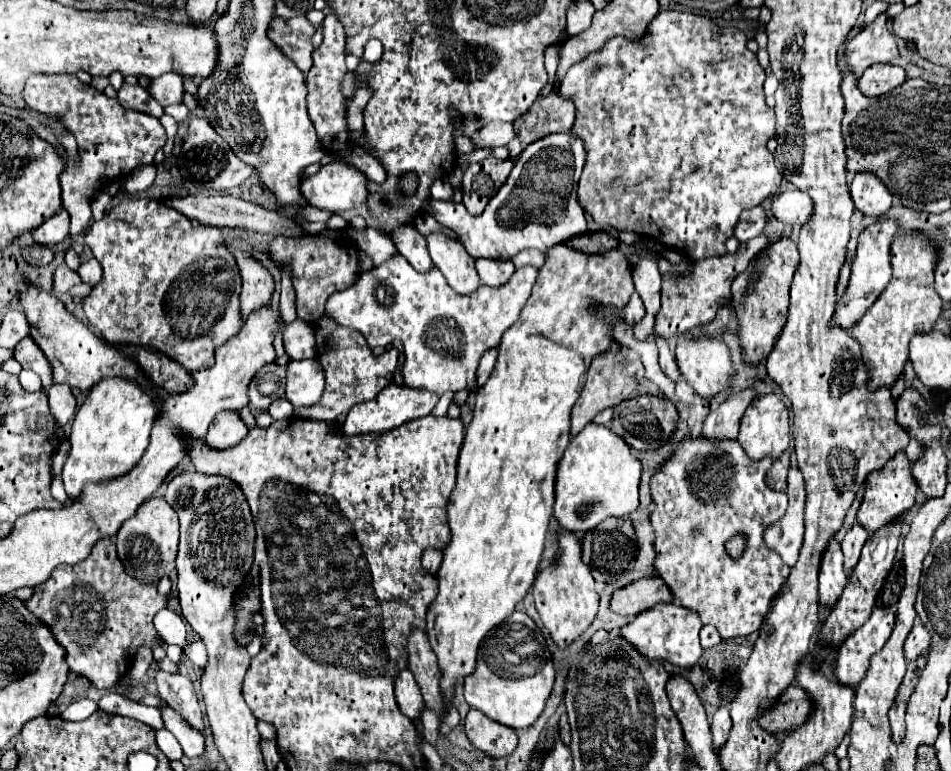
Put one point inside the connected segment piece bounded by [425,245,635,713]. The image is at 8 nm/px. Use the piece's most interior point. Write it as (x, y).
(499, 511)

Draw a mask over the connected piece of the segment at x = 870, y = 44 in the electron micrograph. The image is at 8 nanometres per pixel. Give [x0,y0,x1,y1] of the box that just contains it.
[843,2,904,73]

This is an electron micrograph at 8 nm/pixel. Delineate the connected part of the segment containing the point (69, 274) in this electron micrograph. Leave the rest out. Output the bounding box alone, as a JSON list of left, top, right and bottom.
[53,265,81,293]

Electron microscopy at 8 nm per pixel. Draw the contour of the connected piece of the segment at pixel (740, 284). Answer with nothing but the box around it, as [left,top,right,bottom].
[727,237,797,365]

